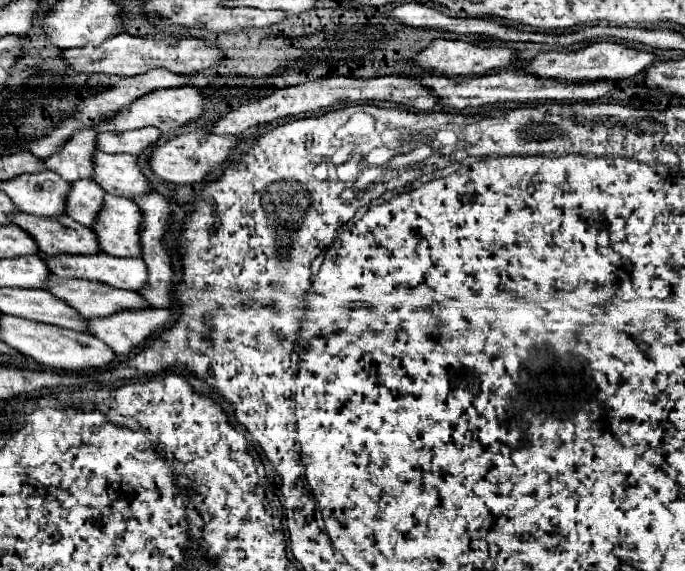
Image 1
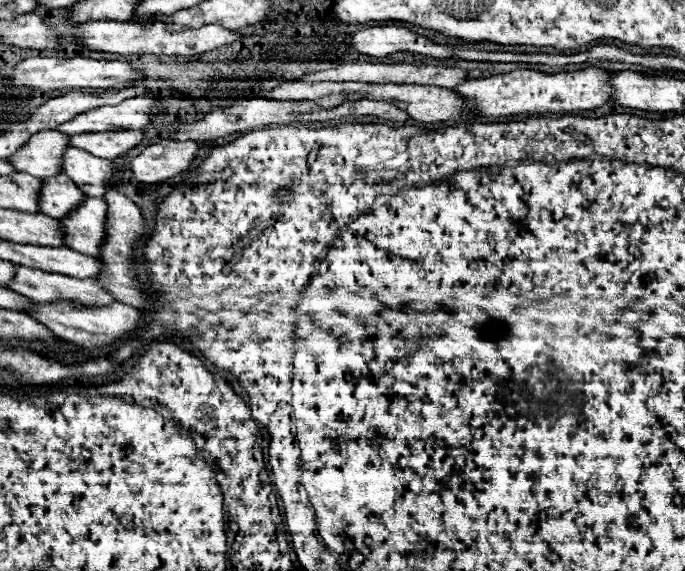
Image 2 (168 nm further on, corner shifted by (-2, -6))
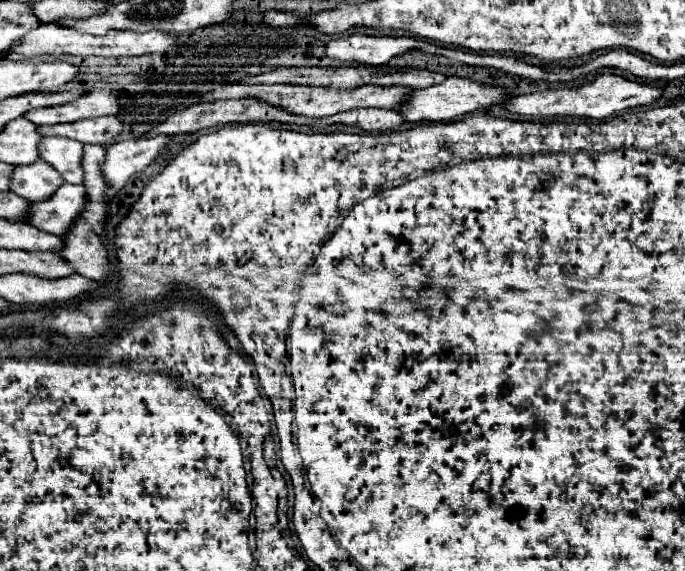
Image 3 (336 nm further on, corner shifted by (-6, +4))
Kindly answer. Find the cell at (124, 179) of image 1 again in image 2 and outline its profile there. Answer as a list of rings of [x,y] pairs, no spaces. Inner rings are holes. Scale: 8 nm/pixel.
[[[68,148],[64,154],[64,172],[86,196],[102,198],[108,188],[114,188],[114,168],[110,160],[96,158],[78,148]]]

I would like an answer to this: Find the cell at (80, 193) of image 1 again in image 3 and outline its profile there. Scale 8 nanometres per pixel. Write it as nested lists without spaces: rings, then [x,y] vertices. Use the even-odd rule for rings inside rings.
[[[36,160],[28,166],[14,166],[12,172],[12,192],[32,202],[48,198],[62,184],[64,180],[60,174],[52,170],[52,166],[48,166],[44,160]]]

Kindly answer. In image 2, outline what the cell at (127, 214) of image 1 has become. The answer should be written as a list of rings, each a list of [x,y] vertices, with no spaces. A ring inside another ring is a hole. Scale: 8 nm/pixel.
[[[88,198],[84,200],[64,222],[64,240],[70,248],[76,252],[88,254],[88,256],[100,256],[104,246],[104,236],[108,236],[108,204],[100,198]]]

